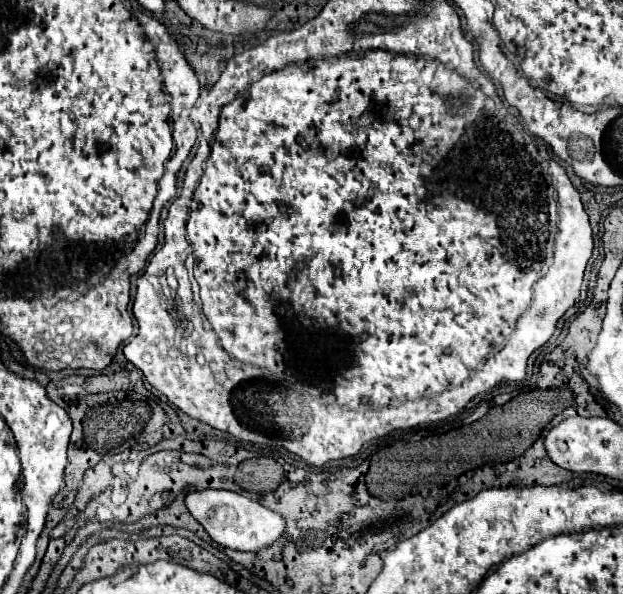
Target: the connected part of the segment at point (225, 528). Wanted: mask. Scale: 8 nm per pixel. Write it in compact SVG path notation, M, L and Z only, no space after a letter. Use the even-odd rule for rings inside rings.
M199 490L191 492L185 498L185 504L193 518L207 530L207 534L213 538L213 542L239 550L239 552L259 552L263 548L269 548L273 542L277 542L285 530L285 518L279 512L273 512L265 508L261 502L251 500L243 494L229 492L229 490Z

